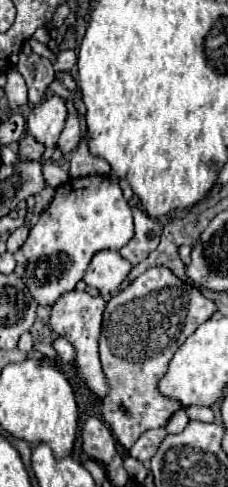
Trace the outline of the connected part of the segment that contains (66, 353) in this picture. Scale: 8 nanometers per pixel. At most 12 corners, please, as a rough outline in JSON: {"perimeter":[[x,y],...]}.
{"perimeter":[[64,337],[52,341],[64,363],[74,361],[74,347]]}

